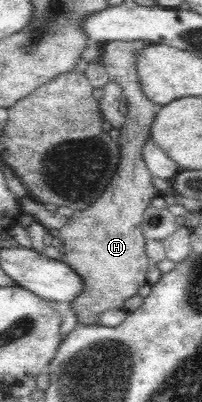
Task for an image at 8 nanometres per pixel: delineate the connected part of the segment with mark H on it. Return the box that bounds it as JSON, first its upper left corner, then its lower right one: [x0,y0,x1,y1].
[58,40,163,326]

